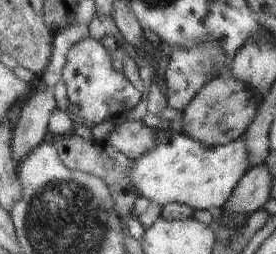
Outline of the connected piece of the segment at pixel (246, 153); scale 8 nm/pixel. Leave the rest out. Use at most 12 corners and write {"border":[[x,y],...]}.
{"border":[[171,127],[135,160],[141,195],[221,212],[252,168],[245,136]]}

